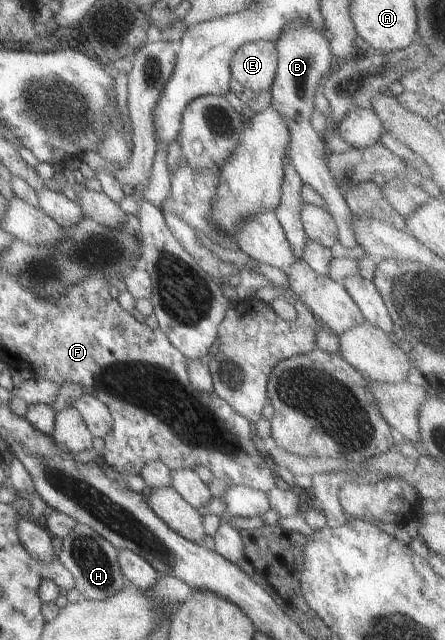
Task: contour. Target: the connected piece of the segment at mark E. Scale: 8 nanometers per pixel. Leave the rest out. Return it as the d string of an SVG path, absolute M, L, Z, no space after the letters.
M254 39L241 44L229 62L232 81L260 93L268 91L277 67L275 42Z

